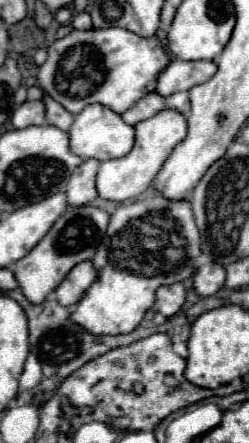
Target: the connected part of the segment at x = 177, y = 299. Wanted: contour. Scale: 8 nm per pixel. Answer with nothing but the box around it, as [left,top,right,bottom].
[155,284,185,318]

